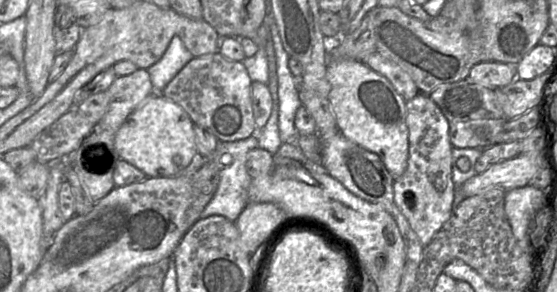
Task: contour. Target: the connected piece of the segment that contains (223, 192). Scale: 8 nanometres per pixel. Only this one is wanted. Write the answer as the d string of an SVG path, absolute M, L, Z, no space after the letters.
M258 131L256 134L250 137L233 141L233 142L221 142L218 140L218 146L212 156L207 159L217 160L221 168L220 180L218 188L206 205L204 210L200 214L200 218L207 218L213 215L224 216L228 220L235 222L245 207L248 205L248 190L252 182L252 178L246 169L246 159L249 151L257 148L258 145Z

